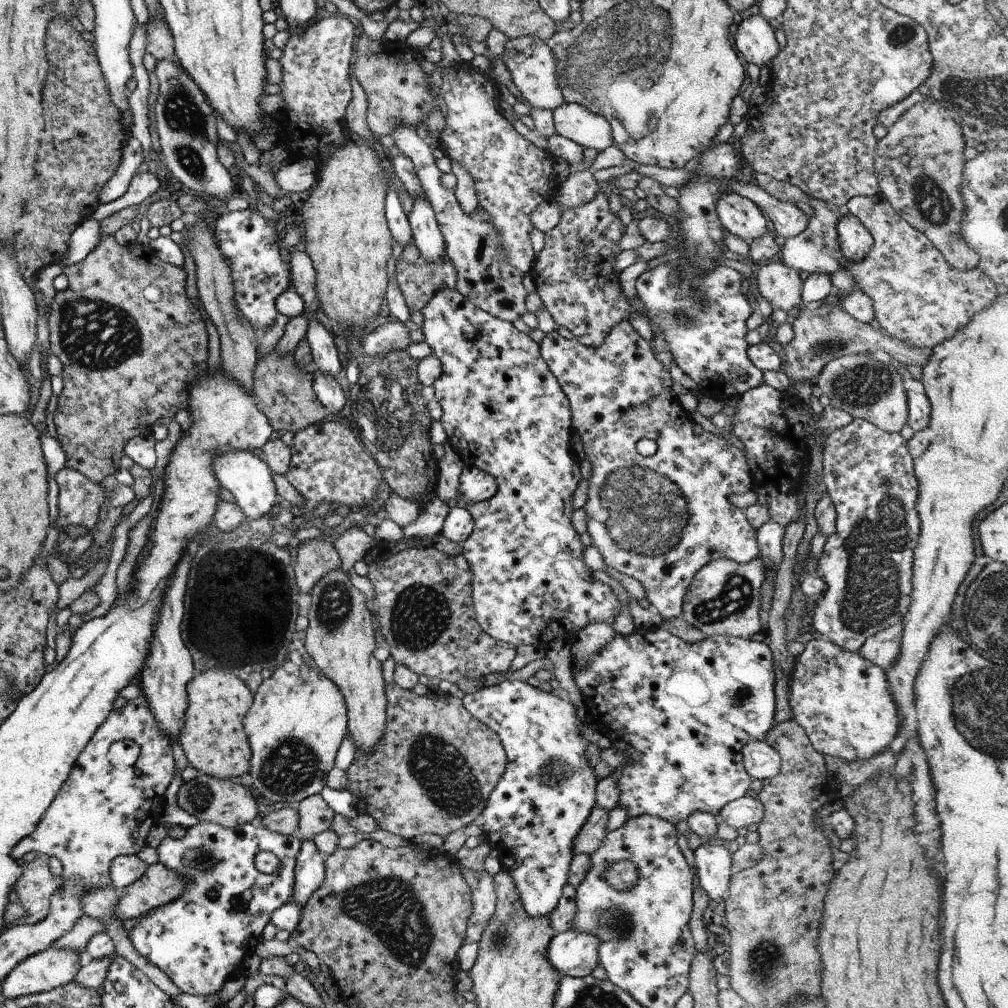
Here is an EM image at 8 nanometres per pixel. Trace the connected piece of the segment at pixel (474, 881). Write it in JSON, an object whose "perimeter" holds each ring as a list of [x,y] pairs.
{"perimeter":[[[462,867],[462,876],[472,892],[472,903],[474,904],[472,916],[467,923],[468,942],[480,942],[484,926],[488,926],[488,920],[496,911],[496,884],[487,871],[474,872]]]}

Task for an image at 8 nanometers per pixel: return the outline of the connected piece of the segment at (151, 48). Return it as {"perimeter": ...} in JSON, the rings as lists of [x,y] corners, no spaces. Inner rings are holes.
{"perimeter":[[[149,16],[146,25],[146,53],[148,52],[156,62],[168,60],[170,64],[174,62],[182,72],[186,72],[180,65],[176,52],[174,51],[174,38],[172,37],[168,24],[164,22],[164,16]]]}

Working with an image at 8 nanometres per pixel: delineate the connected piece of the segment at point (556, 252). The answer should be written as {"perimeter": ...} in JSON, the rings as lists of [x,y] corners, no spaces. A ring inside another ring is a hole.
{"perimeter":[[[599,192],[596,198],[584,206],[576,206],[576,208],[560,207],[560,222],[556,228],[552,228],[550,232],[546,232],[544,239],[546,244],[542,248],[542,252],[538,254],[535,260],[534,268],[530,273],[536,284],[536,293],[540,295],[543,306],[552,314],[556,325],[563,326],[569,330],[574,339],[585,346],[600,346],[602,340],[610,333],[610,330],[622,322],[622,320],[630,321],[632,312],[640,312],[642,316],[648,318],[644,304],[637,297],[630,302],[624,292],[620,282],[620,273],[614,268],[616,256],[620,254],[620,238],[624,236],[626,228],[620,222],[620,218],[610,212],[609,197]]]}

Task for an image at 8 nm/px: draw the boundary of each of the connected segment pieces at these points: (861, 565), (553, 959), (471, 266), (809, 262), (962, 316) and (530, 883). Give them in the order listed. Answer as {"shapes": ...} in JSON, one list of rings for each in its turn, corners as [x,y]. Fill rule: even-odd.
{"shapes":[[[[860,418],[836,428],[824,442],[822,479],[837,513],[836,532],[828,536],[814,575],[826,583],[826,590],[814,599],[811,627],[824,639],[848,652],[859,652],[866,638],[874,636],[878,630],[899,624],[908,614],[912,558],[920,532],[920,518],[916,512],[918,480],[908,450],[908,440],[902,434],[885,432]]],[[[569,929],[550,940],[546,958],[561,977],[586,977],[599,966],[598,948],[600,940],[594,934]]],[[[400,122],[400,126],[396,126],[390,136],[394,140],[394,146],[414,164],[425,196],[434,208],[436,221],[447,247],[446,253],[456,268],[455,290],[488,314],[513,323],[527,312],[525,301],[528,292],[524,286],[524,275],[506,262],[506,250],[502,248],[502,238],[494,224],[484,222],[480,217],[465,214],[453,190],[442,185],[441,178],[444,174],[436,166],[433,149],[428,140],[422,140],[418,136],[416,129],[416,126]]],[[[809,195],[805,200],[814,210],[814,214],[808,216],[807,228],[801,234],[786,240],[778,258],[785,266],[796,270],[798,273],[804,271],[809,274],[821,273],[831,276],[834,272],[838,272],[840,268],[846,268],[846,260],[844,260],[844,256],[840,254],[837,230],[840,218],[837,218],[837,216],[827,208],[824,200],[819,200]]],[[[881,194],[853,197],[847,206],[850,213],[866,226],[874,240],[868,258],[864,258],[862,262],[848,262],[848,272],[856,280],[860,291],[872,298],[874,319],[878,320],[880,329],[888,332],[892,338],[904,340],[910,346],[934,348],[944,340],[950,340],[958,332],[958,328],[972,322],[972,318],[980,310],[988,308],[998,298],[994,282],[980,268],[964,272],[951,268],[932,242],[908,224]]],[[[504,680],[500,682],[500,684],[495,684],[494,686],[483,687],[477,692],[472,692],[472,694],[466,694],[463,699],[463,706],[478,720],[482,722],[482,724],[486,724],[488,728],[490,728],[493,732],[496,732],[498,738],[500,738],[502,747],[504,748],[505,754],[507,756],[507,764],[505,767],[505,772],[502,778],[500,778],[500,782],[488,798],[488,803],[486,809],[481,813],[485,816],[484,824],[482,824],[482,829],[484,832],[500,832],[500,846],[502,848],[506,848],[504,850],[504,854],[500,854],[497,858],[500,860],[500,864],[506,870],[503,870],[508,874],[508,876],[512,876],[512,880],[514,880],[514,884],[516,884],[516,890],[518,890],[518,896],[520,896],[520,904],[522,904],[522,908],[524,908],[524,912],[528,914],[528,918],[532,916],[532,918],[542,918],[542,916],[549,916],[558,905],[560,898],[563,894],[563,887],[568,883],[568,872],[570,872],[570,862],[572,862],[572,858],[574,858],[575,854],[572,852],[572,848],[574,848],[574,838],[578,836],[578,832],[582,830],[582,826],[586,824],[586,820],[588,820],[588,816],[590,816],[590,812],[595,808],[594,804],[596,804],[596,786],[597,786],[597,778],[594,776],[594,768],[590,766],[590,762],[588,762],[588,758],[586,758],[586,741],[582,737],[582,728],[581,721],[576,716],[576,708],[572,705],[572,703],[566,699],[561,700],[558,696],[554,696],[554,694],[546,694],[546,692],[542,692],[540,688],[534,688],[534,686],[530,686],[527,682],[520,682],[520,680]]]]}

